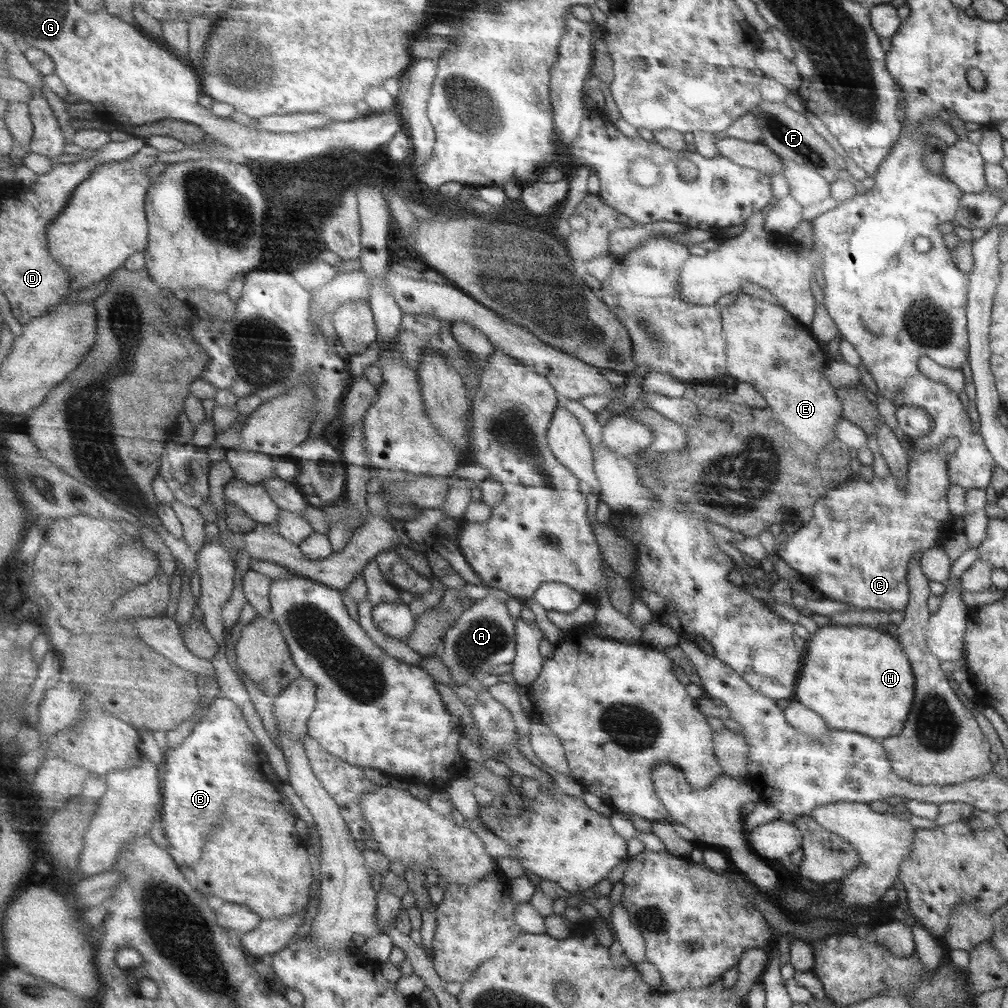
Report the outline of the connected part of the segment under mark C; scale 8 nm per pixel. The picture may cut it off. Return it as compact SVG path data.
M956 437L948 438L948 440L938 449L938 451L922 451L916 446L912 446L912 451L908 451L908 478L905 478L905 486L899 488L893 474L889 472L884 478L874 476L871 482L866 482L860 476L852 476L848 482L840 483L836 488L828 489L826 494L820 496L816 504L812 506L814 510L814 518L808 523L804 523L802 528L793 536L790 536L786 542L782 543L779 550L779 556L786 564L790 565L794 570L804 576L804 580L814 589L820 590L823 598L840 600L851 607L859 609L874 609L874 610L904 610L909 603L909 584L907 583L907 570L911 558L920 551L923 553L931 546L939 545L939 542L950 536L953 532L953 523L955 522L954 515L950 513L946 492L951 482L948 476L948 458L952 452L956 452L959 448L959 441Z

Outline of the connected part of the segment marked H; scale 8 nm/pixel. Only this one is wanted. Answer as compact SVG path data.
M831 624L829 626L820 627L814 634L810 635L807 650L806 660L804 660L804 656L802 656L804 664L802 665L802 672L800 672L800 674L804 674L804 676L799 675L800 680L798 680L798 686L796 686L795 689L796 694L798 694L795 698L796 701L802 702L804 706L810 706L810 710L818 712L818 714L824 718L824 722L826 722L830 728L834 728L834 730L852 730L852 732L865 734L877 740L896 736L902 732L904 722L906 722L906 718L908 718L908 714L910 714L910 708L912 708L912 700L914 700L914 673L908 655L905 654L896 636L870 626L842 626Z

